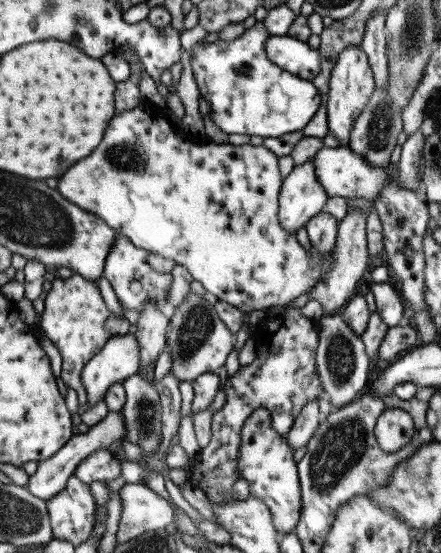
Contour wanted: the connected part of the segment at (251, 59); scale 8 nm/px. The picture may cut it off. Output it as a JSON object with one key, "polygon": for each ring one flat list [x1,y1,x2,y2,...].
{"polygon":[[255,22,249,30,242,30,234,40,215,40,213,43,198,41,193,46,193,57,188,60,198,93,209,105,210,119,217,128,225,134,247,134,249,136,261,136,264,138,275,138,297,132,311,120,322,103,322,96,318,93,312,81,300,79,275,66,267,60,263,45,269,38,263,22]]}

